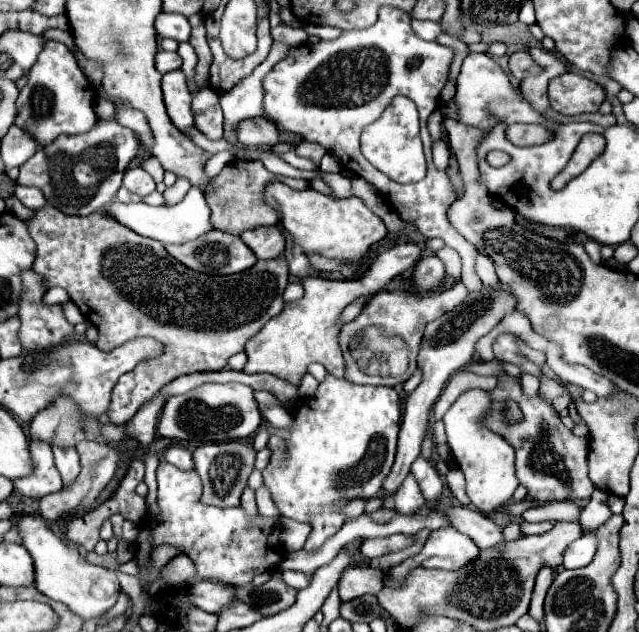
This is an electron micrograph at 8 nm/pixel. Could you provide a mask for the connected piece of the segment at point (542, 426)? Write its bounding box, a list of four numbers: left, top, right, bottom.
[487,373,595,505]

